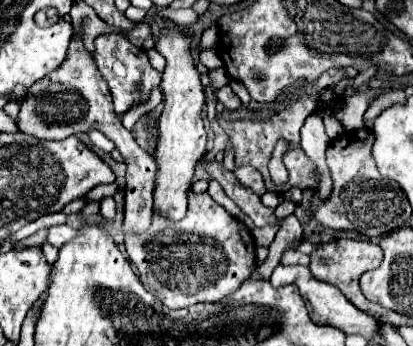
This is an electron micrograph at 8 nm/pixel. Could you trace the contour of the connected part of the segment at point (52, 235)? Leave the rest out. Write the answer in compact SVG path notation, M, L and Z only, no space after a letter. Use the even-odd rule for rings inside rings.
M62 224L62 226L52 226L50 232L48 232L48 242L56 248L64 246L64 242L76 238L76 228L68 226L68 224Z

